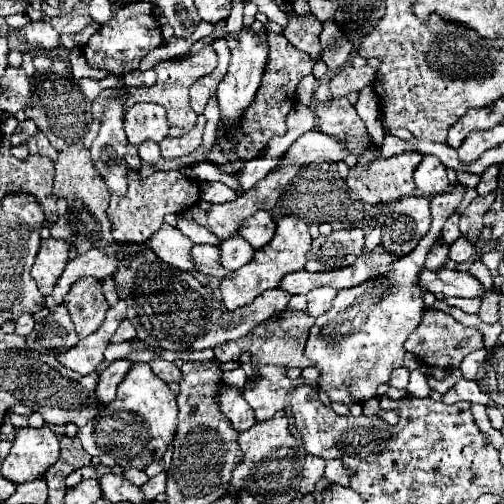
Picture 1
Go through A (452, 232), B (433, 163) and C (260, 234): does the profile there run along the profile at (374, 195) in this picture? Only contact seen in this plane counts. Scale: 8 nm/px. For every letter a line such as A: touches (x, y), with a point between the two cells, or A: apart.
A: apart
B: touches (415, 170)
C: apart

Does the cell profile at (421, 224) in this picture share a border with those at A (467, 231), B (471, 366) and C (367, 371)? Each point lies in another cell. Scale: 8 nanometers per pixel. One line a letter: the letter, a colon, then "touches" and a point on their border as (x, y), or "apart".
A: apart
B: apart
C: touches (426, 233)

